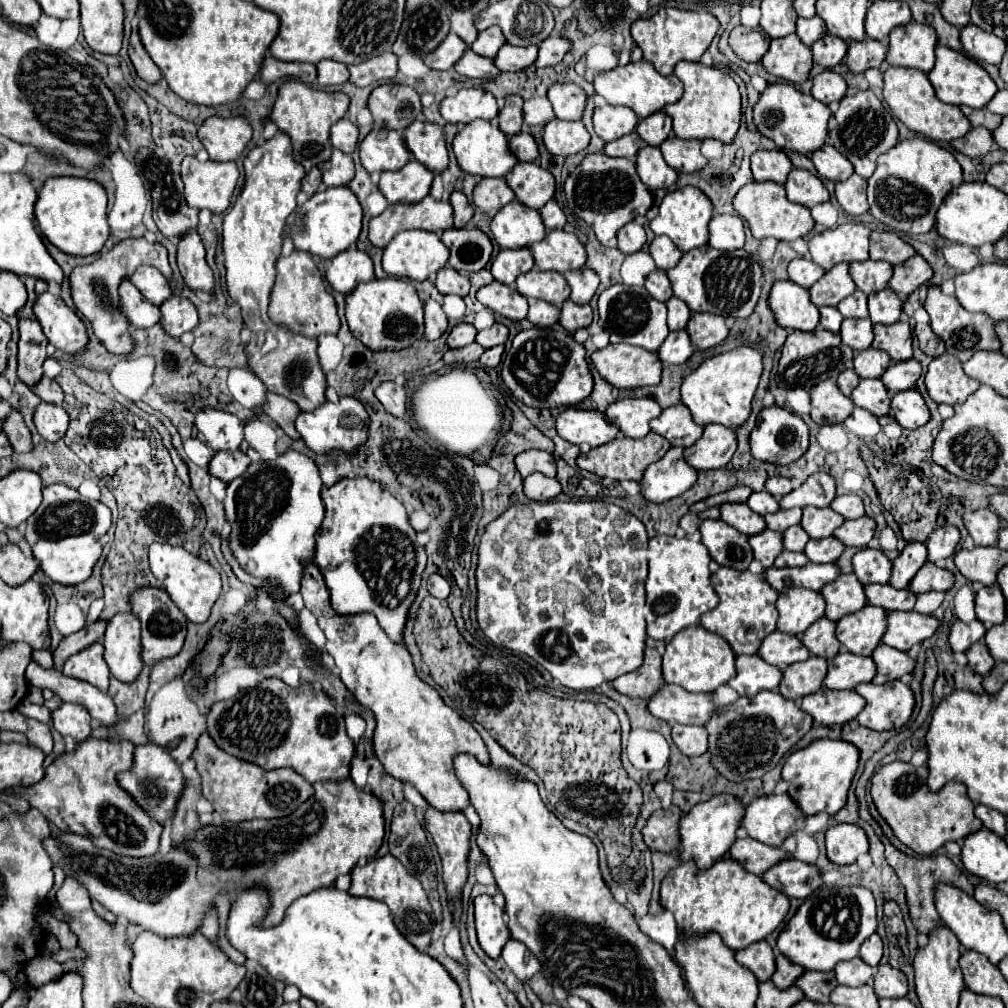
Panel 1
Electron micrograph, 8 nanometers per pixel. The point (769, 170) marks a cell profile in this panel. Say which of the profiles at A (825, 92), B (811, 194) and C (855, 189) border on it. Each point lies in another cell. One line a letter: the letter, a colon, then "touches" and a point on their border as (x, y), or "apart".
A: apart
B: touches (787, 176)
C: apart

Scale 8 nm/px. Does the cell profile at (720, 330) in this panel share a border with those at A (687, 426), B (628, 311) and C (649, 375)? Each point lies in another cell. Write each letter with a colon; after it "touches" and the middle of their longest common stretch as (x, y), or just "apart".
A: apart
B: apart
C: apart

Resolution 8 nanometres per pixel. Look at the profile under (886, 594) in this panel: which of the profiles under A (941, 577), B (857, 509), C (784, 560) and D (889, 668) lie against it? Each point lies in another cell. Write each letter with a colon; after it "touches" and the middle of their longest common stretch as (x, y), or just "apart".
A: touches (912, 591)
B: apart
C: apart
D: apart

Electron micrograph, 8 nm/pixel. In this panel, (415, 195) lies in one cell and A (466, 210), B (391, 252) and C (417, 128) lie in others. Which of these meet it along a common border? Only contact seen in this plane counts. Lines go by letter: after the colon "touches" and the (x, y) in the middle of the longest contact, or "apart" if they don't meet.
A: apart
B: apart
C: touches (423, 165)

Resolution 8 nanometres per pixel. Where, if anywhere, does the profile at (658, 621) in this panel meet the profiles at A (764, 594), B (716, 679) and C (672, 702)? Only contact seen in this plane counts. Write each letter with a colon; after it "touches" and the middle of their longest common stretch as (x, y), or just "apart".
A: touches (715, 593)
B: touches (681, 630)
C: apart

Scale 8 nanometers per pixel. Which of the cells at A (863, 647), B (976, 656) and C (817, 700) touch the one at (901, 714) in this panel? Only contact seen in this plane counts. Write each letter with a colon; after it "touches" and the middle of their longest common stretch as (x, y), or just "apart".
A: apart
B: apart
C: touches (864, 701)

